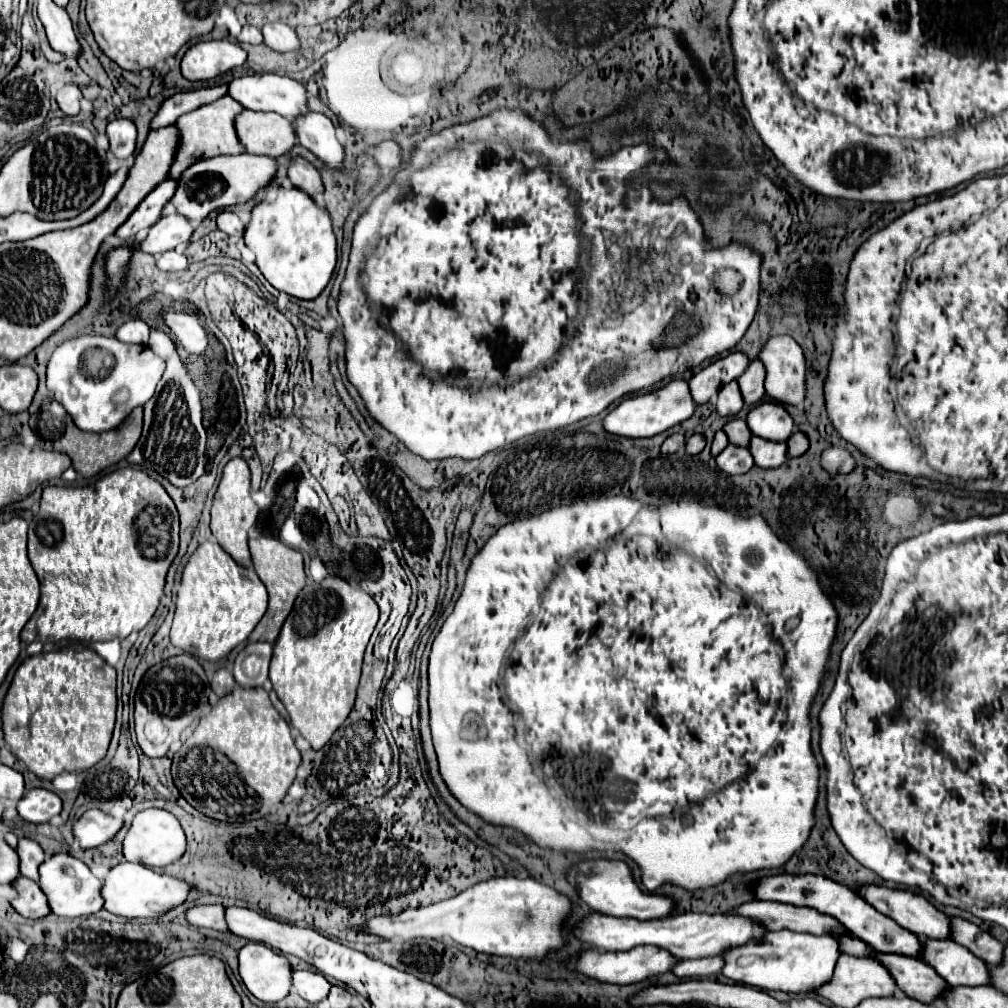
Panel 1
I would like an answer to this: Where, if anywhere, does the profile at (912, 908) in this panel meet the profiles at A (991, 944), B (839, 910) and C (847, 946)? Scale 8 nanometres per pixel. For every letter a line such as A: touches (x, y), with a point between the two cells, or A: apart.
A: touches (950, 928)
B: touches (886, 914)
C: apart

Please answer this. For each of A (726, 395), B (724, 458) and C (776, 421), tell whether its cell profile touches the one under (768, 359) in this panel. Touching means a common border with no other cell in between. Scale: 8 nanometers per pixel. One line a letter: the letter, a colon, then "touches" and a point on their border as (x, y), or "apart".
A: apart
B: apart
C: touches (775, 401)

